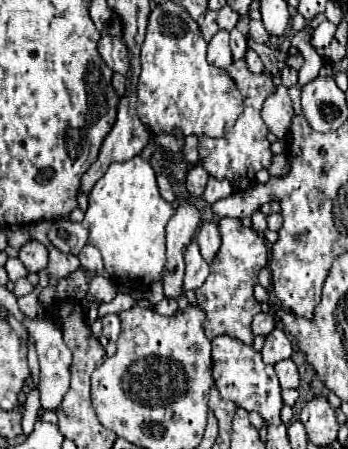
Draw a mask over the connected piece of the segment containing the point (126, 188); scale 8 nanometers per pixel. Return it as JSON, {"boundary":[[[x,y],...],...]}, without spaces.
{"boundary":[[[133,156],[127,162],[113,162],[103,178],[97,180],[97,184],[89,192],[89,208],[85,212],[83,226],[89,230],[89,244],[93,244],[105,262],[105,270],[109,276],[133,290],[145,292],[153,282],[159,282],[163,278],[163,268],[165,268],[165,226],[175,214],[175,206],[165,202],[159,194],[157,180],[155,180],[155,170],[151,168],[149,160],[141,156]]]}

